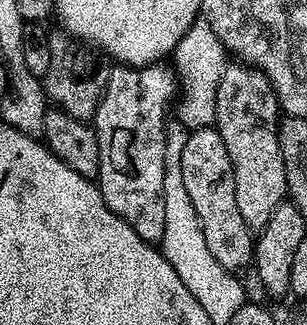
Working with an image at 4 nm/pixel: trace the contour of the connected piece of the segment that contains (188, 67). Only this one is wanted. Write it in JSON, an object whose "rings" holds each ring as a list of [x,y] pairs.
{"rings":[[[199,17],[180,39],[173,52],[174,70],[178,76],[180,87],[178,122],[186,129],[210,128],[216,124],[217,112],[215,111],[215,95],[218,94],[219,79],[227,64],[227,51],[211,25],[204,18]]]}

